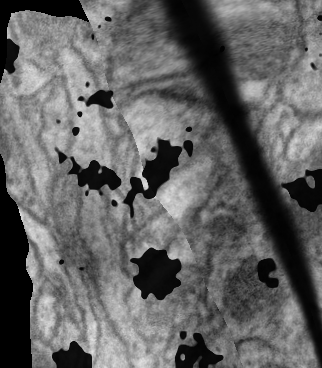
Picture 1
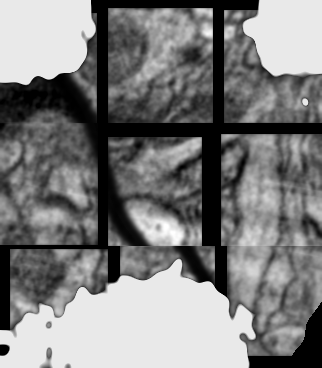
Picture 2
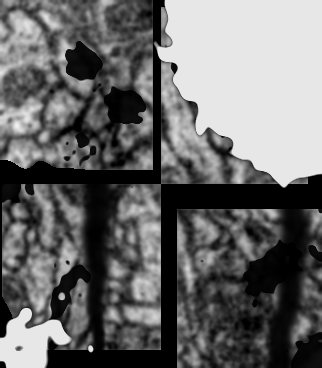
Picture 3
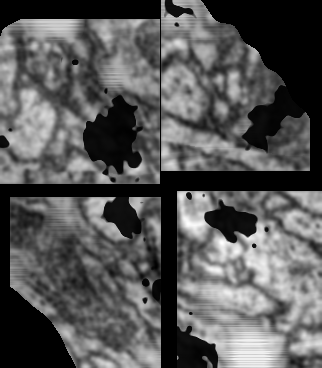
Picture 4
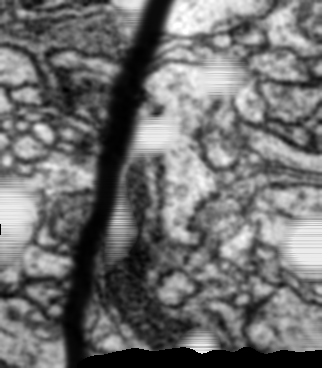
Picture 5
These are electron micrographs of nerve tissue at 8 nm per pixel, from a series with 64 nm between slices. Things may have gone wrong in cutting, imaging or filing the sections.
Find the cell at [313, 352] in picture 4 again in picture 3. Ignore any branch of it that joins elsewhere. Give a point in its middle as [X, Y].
[147, 317]

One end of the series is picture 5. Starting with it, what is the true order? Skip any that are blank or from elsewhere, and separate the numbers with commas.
5, 2, 1, 3, 4

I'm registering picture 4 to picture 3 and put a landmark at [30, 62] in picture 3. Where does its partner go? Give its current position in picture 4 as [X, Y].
[290, 253]

